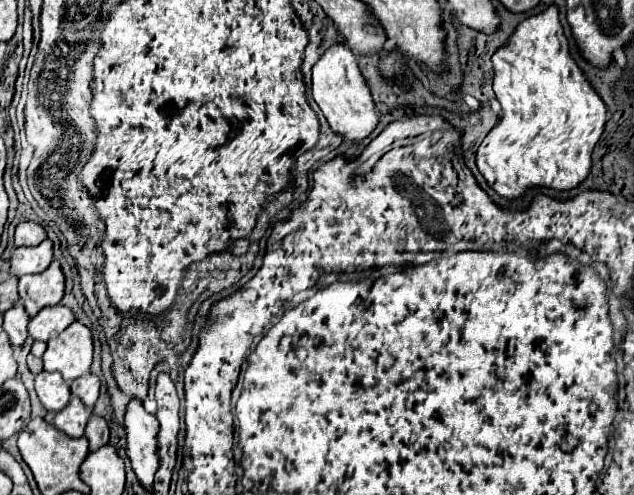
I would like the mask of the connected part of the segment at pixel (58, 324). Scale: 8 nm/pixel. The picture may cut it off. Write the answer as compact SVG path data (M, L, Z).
M56 304L56 306L48 306L42 308L28 324L28 334L34 340L42 340L48 342L50 338L58 336L62 330L66 330L72 322L74 322L74 314L68 306Z

